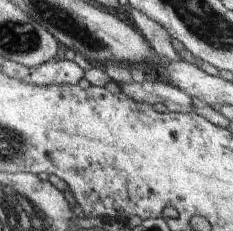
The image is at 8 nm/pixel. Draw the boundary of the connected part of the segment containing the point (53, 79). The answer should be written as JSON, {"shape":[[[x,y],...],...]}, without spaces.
{"shape":[[[52,60],[31,70],[28,81],[37,86],[78,85],[85,76],[85,70],[74,61]]]}

